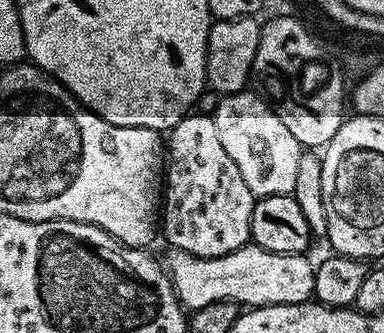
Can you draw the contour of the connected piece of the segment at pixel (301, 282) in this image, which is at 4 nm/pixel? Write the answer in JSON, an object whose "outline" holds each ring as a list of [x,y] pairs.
{"outline":[[[252,243],[239,247],[235,251],[231,251],[222,257],[196,257],[187,251],[174,248],[170,248],[168,252],[169,254],[167,254],[166,257],[163,257],[163,264],[169,274],[178,301],[180,301],[182,306],[189,311],[207,307],[208,304],[219,303],[220,301],[236,301],[241,307],[256,307],[259,305],[290,305],[291,303],[303,303],[314,296],[313,288],[315,287],[316,268],[313,261],[312,263],[308,261],[308,256],[306,256],[305,253],[276,253],[275,251],[267,251],[263,247],[259,247]]]}

